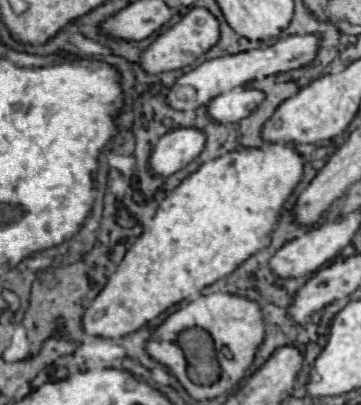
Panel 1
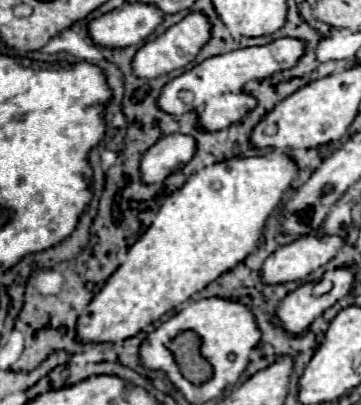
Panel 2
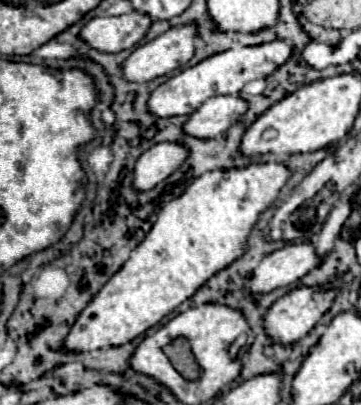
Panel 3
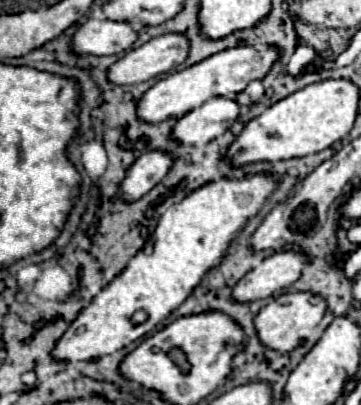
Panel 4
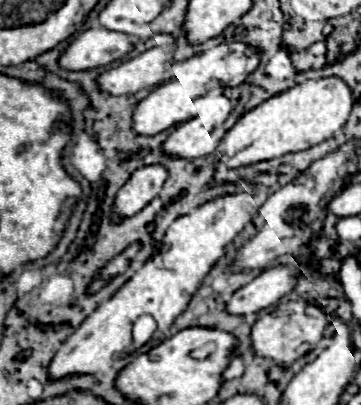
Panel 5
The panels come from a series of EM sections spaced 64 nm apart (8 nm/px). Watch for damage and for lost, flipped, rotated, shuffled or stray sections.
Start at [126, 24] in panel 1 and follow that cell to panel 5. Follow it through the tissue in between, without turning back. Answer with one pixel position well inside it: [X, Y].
[98, 47]

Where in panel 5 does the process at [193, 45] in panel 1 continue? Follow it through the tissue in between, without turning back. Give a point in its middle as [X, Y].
[152, 67]

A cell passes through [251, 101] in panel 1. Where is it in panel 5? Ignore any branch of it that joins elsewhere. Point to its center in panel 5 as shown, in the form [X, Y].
[197, 138]

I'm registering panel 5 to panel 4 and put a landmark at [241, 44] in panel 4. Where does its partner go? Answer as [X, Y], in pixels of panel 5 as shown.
[237, 37]

